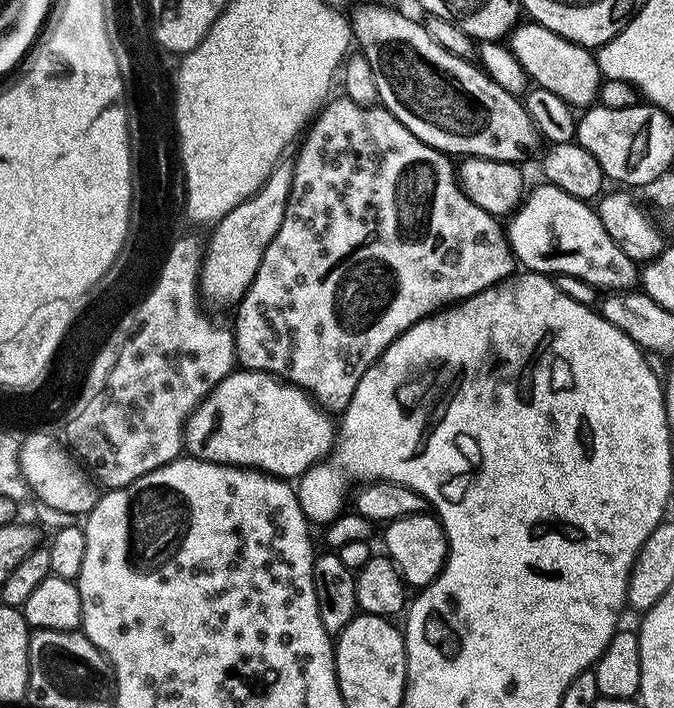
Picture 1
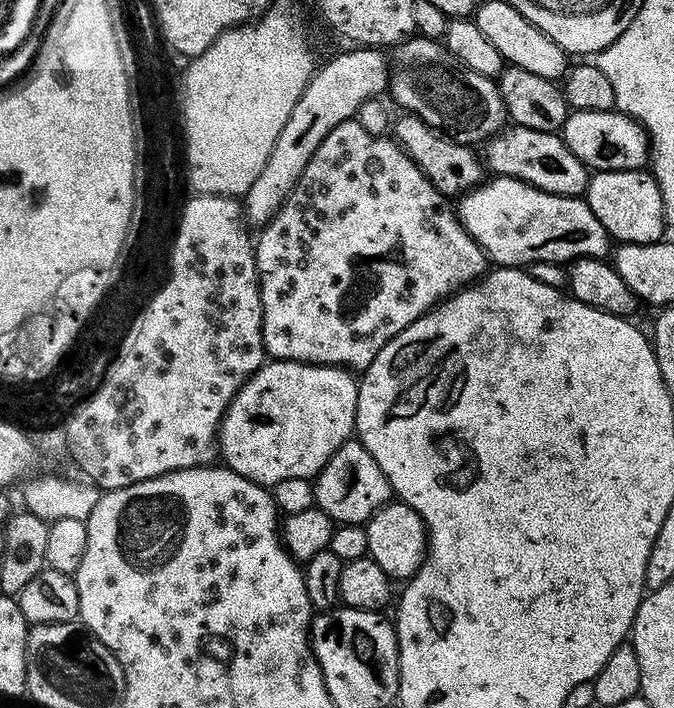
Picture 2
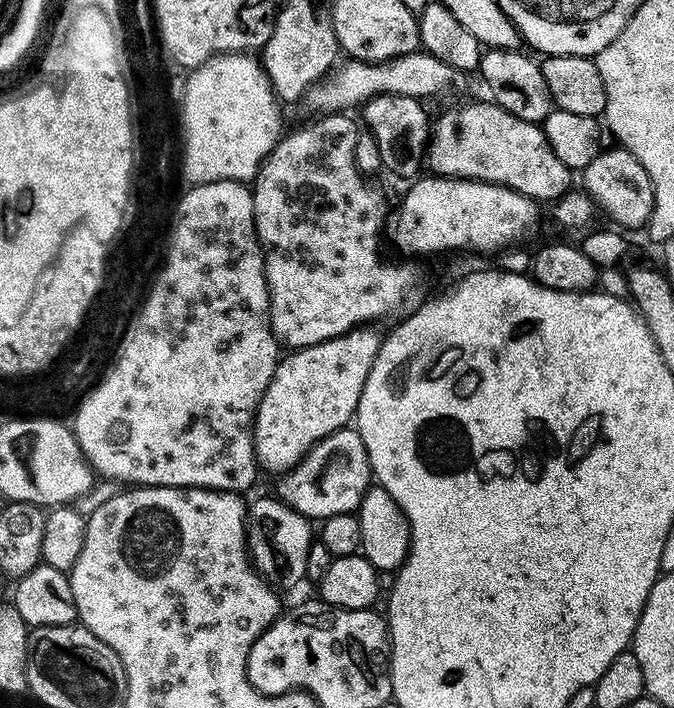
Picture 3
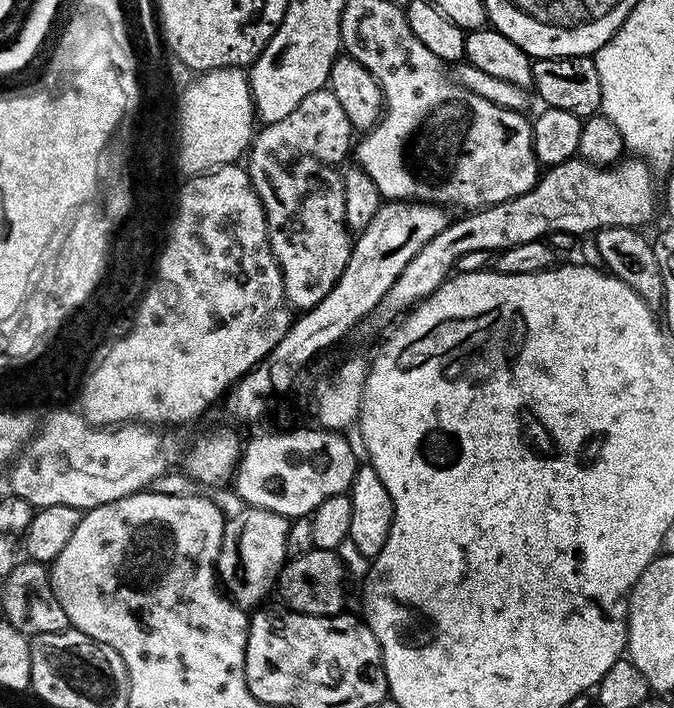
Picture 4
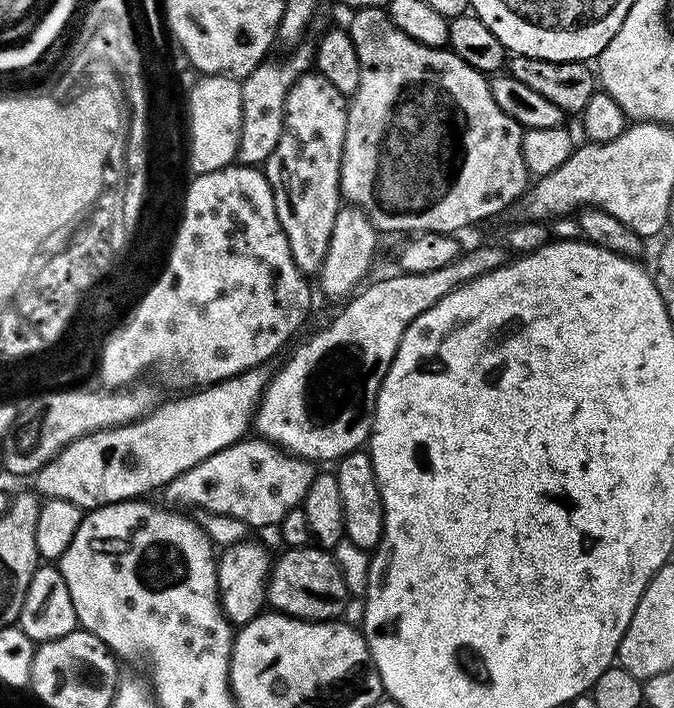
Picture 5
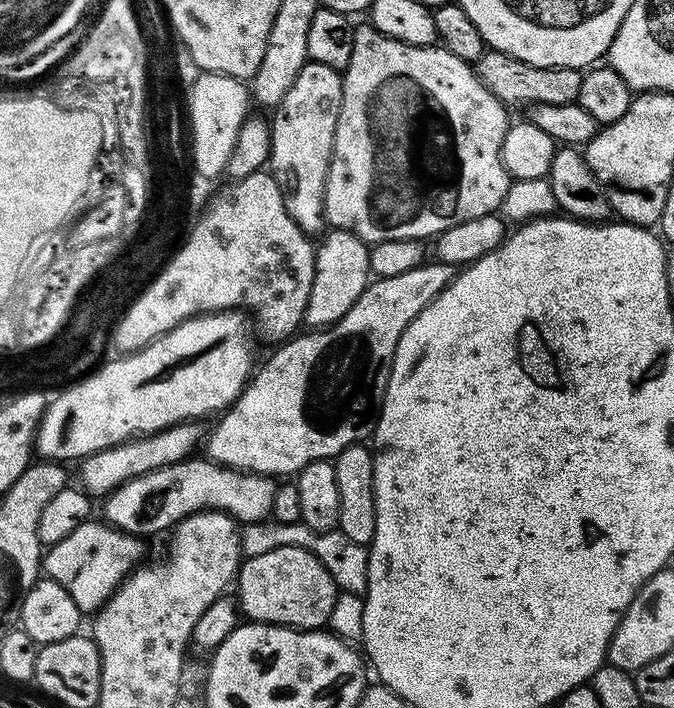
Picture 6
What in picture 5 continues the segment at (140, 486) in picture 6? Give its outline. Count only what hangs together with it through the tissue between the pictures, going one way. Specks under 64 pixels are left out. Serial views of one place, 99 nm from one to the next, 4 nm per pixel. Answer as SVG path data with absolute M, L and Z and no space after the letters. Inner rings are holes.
M245 438L178 474L178 478L171 480L162 490L162 496L169 500L165 500L169 505L232 515L241 519L249 529L256 530L267 524L279 525L288 511L303 505L306 490L310 490L310 482L314 482L318 475L317 469L312 468L315 468L313 461L293 456L267 440Z

